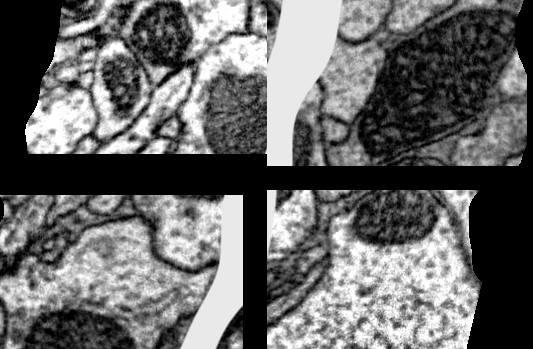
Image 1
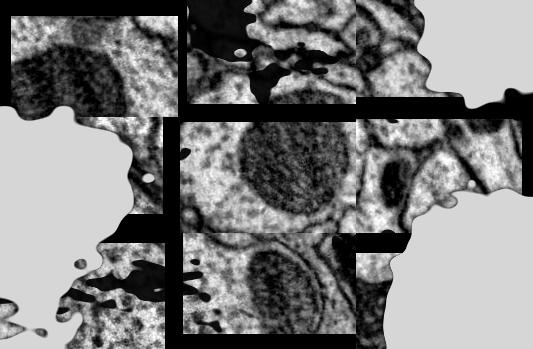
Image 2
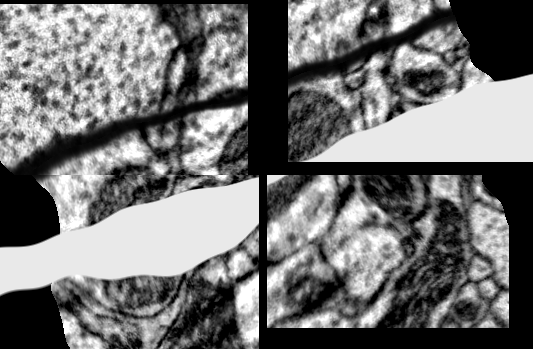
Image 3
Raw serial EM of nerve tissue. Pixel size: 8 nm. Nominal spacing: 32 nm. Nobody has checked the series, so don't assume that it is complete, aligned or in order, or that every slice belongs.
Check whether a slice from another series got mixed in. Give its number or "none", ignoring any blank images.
none

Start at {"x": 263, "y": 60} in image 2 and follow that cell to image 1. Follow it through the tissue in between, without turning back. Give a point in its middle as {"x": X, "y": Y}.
{"x": 172, "y": 129}

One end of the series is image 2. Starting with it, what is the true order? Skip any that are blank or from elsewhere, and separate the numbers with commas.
2, 3, 1

